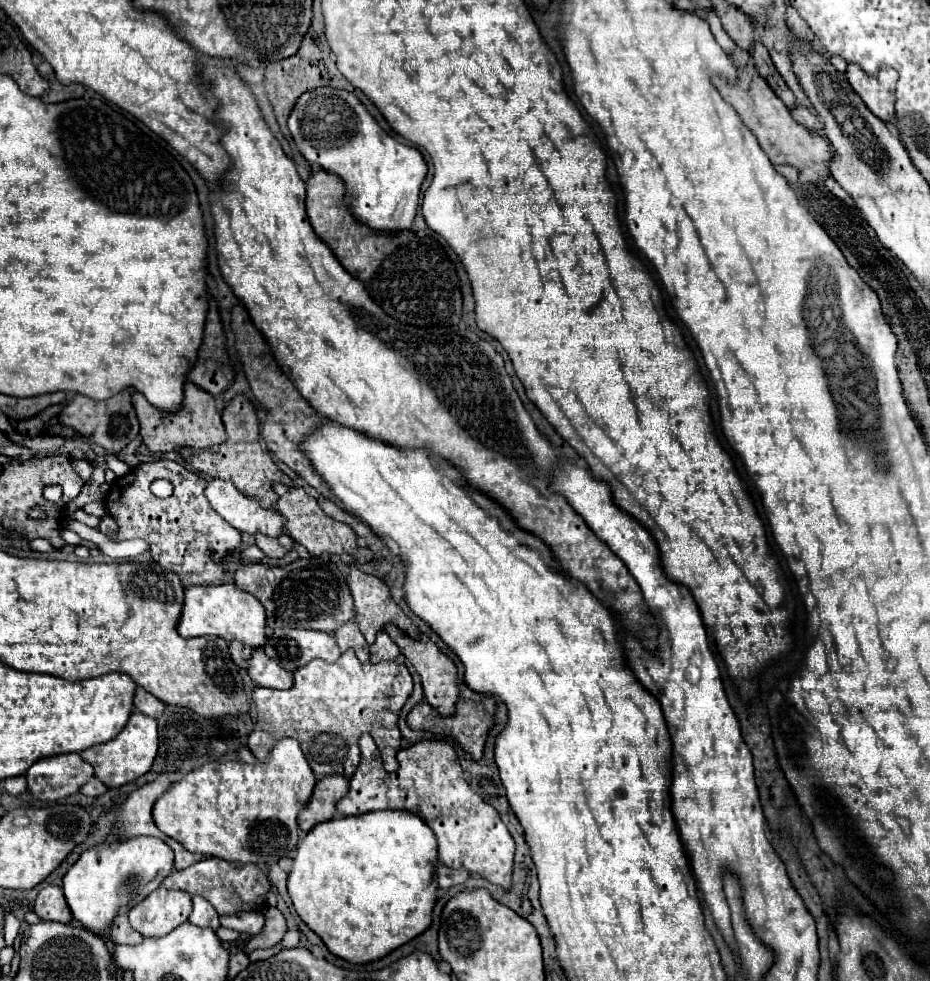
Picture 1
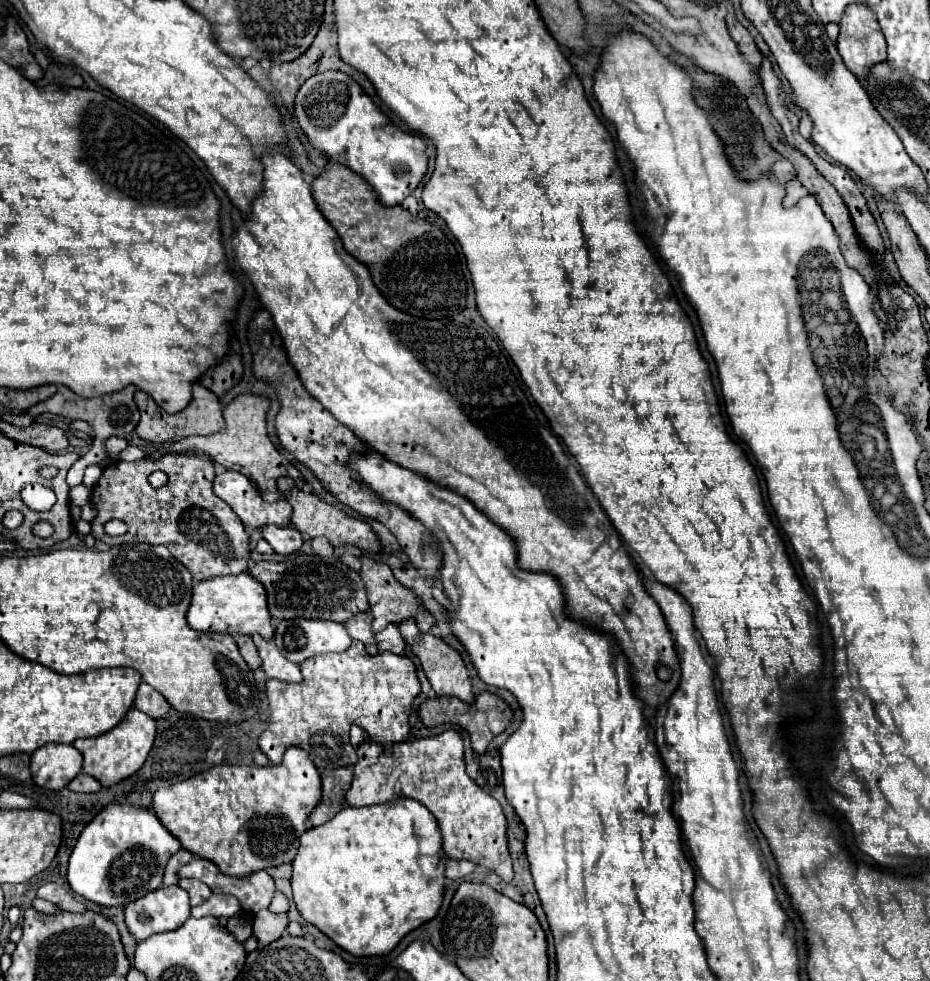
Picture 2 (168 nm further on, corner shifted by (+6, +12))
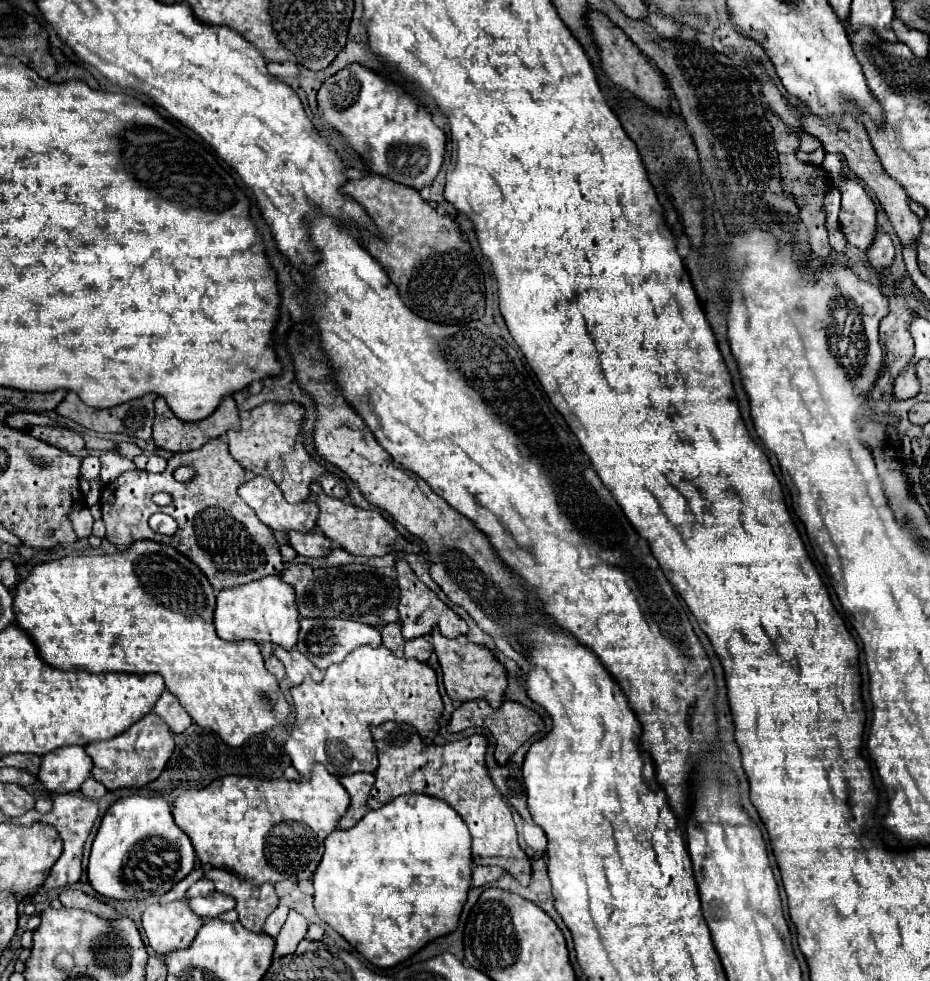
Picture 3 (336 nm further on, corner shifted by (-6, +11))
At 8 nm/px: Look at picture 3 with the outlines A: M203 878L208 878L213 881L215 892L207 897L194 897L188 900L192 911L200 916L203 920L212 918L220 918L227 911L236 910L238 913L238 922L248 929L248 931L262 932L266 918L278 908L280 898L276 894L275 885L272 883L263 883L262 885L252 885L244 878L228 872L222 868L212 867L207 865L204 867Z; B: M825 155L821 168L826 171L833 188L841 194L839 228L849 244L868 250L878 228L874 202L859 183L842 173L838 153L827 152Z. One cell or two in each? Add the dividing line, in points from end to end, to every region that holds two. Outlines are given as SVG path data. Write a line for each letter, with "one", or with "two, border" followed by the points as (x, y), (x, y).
A: two, border (215, 892), (219, 891), (231, 896), (236, 903), (235, 909)
B: one

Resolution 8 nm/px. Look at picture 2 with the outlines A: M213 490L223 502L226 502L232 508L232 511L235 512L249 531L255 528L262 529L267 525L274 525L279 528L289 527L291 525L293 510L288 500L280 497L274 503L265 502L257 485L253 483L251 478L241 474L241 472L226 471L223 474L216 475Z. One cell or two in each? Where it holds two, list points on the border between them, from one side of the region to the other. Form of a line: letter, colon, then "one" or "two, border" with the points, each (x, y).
A: one

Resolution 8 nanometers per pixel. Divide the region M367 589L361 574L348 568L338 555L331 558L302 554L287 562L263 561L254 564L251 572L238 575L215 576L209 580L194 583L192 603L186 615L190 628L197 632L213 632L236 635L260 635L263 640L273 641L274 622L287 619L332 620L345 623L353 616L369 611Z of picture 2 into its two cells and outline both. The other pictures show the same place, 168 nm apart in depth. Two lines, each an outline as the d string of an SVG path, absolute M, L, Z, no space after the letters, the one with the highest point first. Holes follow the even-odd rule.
M302 554L287 562L257 562L250 573L266 590L268 609L274 622L313 619L345 623L353 616L369 611L363 577L358 571L348 568L336 554L331 558Z
M251 573L215 576L194 583L192 603L186 615L190 628L197 632L213 632L236 635L260 635L263 640L273 641L275 625L268 609L268 597L264 586Z

